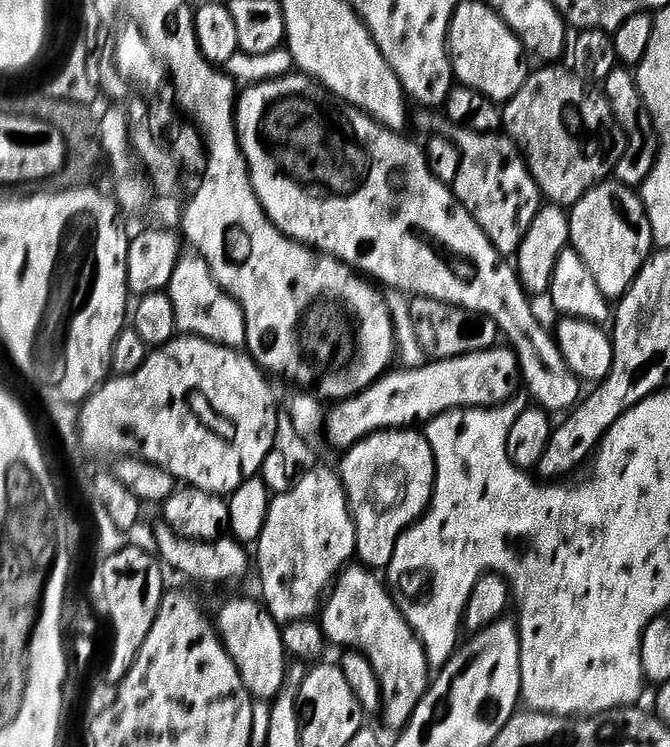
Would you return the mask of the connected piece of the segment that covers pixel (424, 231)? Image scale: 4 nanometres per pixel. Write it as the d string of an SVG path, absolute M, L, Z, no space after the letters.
M289 74L267 80L261 84L247 85L239 93L235 113L236 127L240 130L240 145L244 151L244 161L248 163L252 185L262 202L264 212L281 232L284 232L299 244L307 244L309 248L315 248L317 252L323 252L325 256L336 257L336 259L352 267L357 273L371 278L377 285L383 286L385 289L411 294L413 297L429 296L431 300L441 300L444 304L453 304L459 308L465 308L467 312L486 314L496 323L499 335L503 339L505 336L509 340L505 341L516 353L516 360L520 363L523 387L528 387L529 394L536 399L533 401L539 407L549 414L557 414L556 412L564 414L580 403L582 381L580 377L574 374L574 370L570 370L570 366L566 366L566 358L562 358L562 350L556 345L555 335L549 329L547 332L540 325L540 320L536 317L535 310L532 309L533 301L520 284L520 278L516 275L515 267L500 255L500 251L490 242L490 238L486 238L486 234L480 229L478 222L474 222L474 218L465 210L464 205L456 199L456 194L451 187L438 182L438 178L434 178L426 154L419 143L416 145L414 141L407 140L407 135L384 128L377 120L354 107L353 104L339 100L332 92L328 92L316 83L311 76L303 74Z

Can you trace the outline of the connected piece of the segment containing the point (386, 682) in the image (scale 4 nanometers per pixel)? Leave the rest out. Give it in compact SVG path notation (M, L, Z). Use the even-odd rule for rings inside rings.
M345 568L334 581L318 623L324 629L329 645L361 652L370 666L374 666L374 674L378 674L380 683L384 724L388 728L403 730L410 722L418 702L422 702L428 692L430 669L426 650L414 629L408 625L408 619L401 612L389 585L376 576L379 575L371 568Z

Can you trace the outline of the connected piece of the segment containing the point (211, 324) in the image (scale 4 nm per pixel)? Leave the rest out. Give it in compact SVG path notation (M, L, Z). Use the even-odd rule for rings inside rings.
M199 254L181 255L167 286L170 302L174 302L177 333L200 336L227 348L243 349L246 345L246 318L242 306L214 278L207 260Z

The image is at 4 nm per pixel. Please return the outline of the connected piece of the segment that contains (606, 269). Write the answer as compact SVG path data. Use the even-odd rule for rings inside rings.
M605 182L591 188L568 212L570 247L582 254L582 262L594 274L594 282L610 302L625 296L642 266L654 251L650 218L639 191L619 182Z

